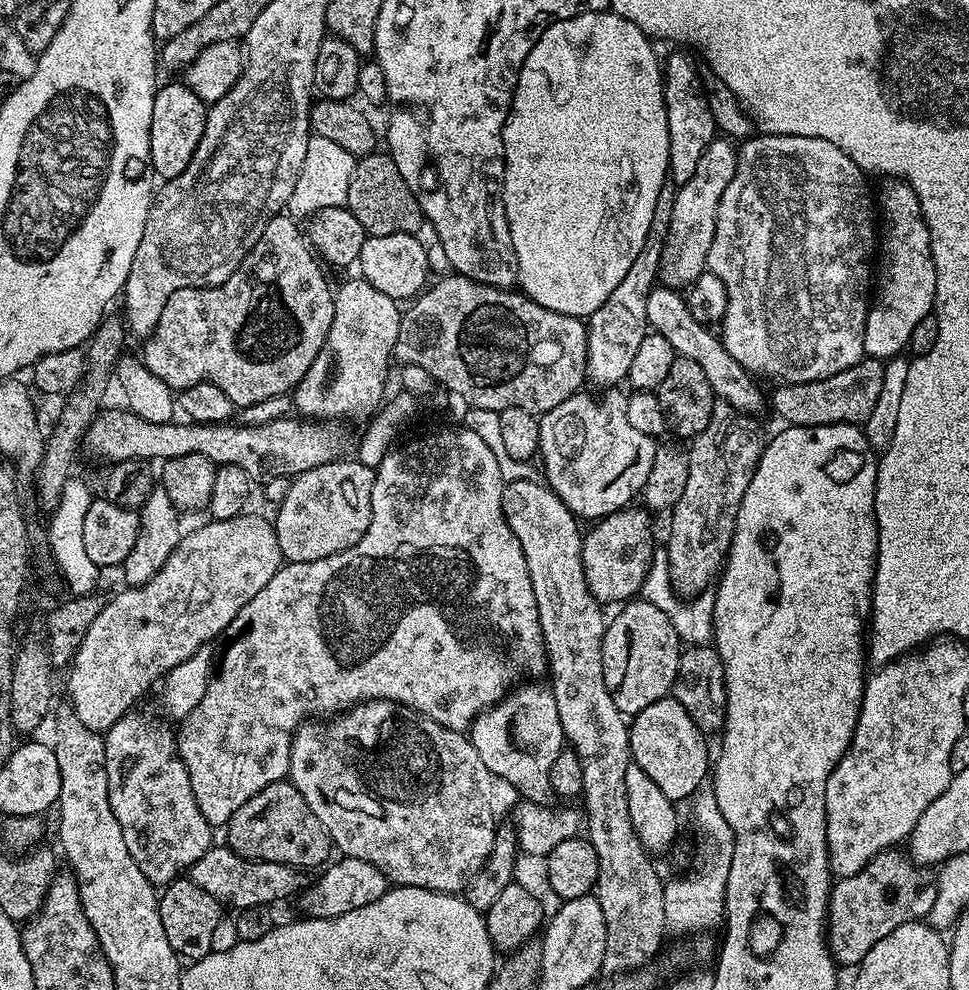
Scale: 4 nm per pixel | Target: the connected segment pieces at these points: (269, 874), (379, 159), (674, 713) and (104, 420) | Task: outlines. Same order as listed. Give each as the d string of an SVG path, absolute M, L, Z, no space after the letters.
M214 846L198 862L194 862L186 876L202 886L202 890L206 890L206 894L213 896L221 906L228 907L229 904L233 910L241 910L254 906L272 906L275 905L275 900L284 900L292 895L295 897L304 884L305 873L299 868L291 868L278 862L247 860L227 846Z
M375 150L355 161L346 206L354 218L362 222L369 236L407 232L416 234L426 224L419 195L404 181L402 174L398 174L398 166L394 166L392 157L384 150Z
M671 695L658 702L650 702L646 710L631 717L628 725L628 748L632 752L632 763L637 764L658 785L658 790L674 802L681 802L700 788L700 783L710 776L710 756L705 733L694 726L690 714Z
M131 410L124 412L101 411L95 416L84 435L83 447L100 460L143 460L157 462L182 458L182 454L202 454L214 465L239 466L254 482L276 480L279 476L295 478L314 466L334 462L345 455L348 432L334 422L313 422L307 418L285 418L262 426L239 422L222 424L193 424L173 422L155 424L138 418Z

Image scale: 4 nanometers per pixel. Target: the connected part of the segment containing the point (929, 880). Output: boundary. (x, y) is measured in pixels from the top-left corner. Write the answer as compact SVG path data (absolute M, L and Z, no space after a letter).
M903 851L880 852L858 874L839 877L828 895L826 939L837 965L858 966L870 946L882 942L886 934L911 920L923 921L934 906L936 876L927 867L916 864Z

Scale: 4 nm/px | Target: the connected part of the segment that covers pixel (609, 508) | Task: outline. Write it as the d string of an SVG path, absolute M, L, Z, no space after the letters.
M616 386L607 389L601 400L577 394L539 417L543 479L581 521L595 522L629 507L643 493L654 463L657 441L641 434L626 418L628 396L620 390Z

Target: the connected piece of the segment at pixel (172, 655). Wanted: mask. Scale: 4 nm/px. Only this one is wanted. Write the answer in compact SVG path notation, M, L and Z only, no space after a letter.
M241 514L235 516L233 520L213 520L209 519L208 524L204 524L201 528L196 528L192 533L181 535L178 546L174 550L174 554L170 554L170 558L166 560L166 566L162 566L162 570L158 570L158 574L154 574L154 578L150 578L150 582L139 586L128 586L117 594L113 600L105 599L100 605L100 613L98 618L94 618L94 622L90 622L90 626L86 630L86 638L82 638L82 642L78 646L76 655L70 661L68 672L68 684L72 687L72 692L76 695L74 701L74 709L80 716L82 722L92 731L104 734L108 729L114 726L114 722L118 722L122 717L129 715L133 711L132 708L144 695L148 692L148 687L152 683L163 681L170 670L174 670L174 666L178 666L182 662L186 662L186 658L190 658L190 654L194 654L198 649L205 647L216 635L227 633L230 622L238 614L238 610L242 610L242 606L246 606L246 602L250 602L250 598L254 598L254 594L258 594L258 590L262 590L262 586L266 586L266 582L270 582L270 578L274 578L274 574L280 571L282 567L282 557L280 554L280 546L276 537L276 529L271 519L263 520L260 516L248 516L249 514Z

